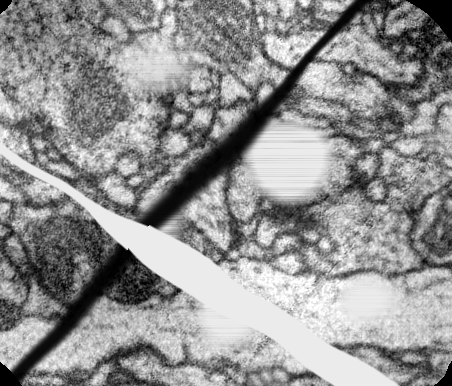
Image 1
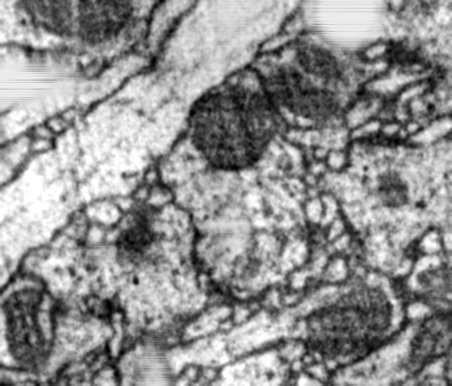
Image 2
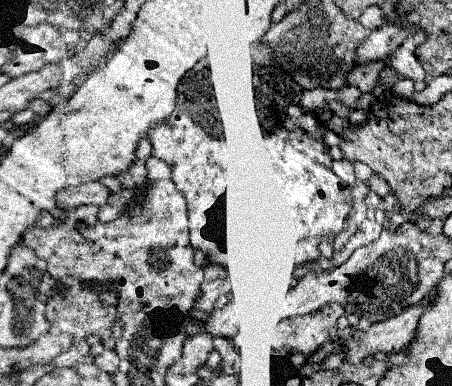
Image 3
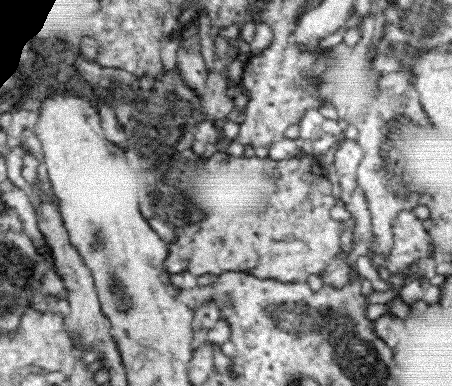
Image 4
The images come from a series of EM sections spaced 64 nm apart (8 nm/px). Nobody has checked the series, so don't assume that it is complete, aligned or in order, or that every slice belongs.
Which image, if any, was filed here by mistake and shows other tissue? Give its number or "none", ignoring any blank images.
none

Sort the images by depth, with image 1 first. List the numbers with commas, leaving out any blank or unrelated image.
1, 2, 3, 4

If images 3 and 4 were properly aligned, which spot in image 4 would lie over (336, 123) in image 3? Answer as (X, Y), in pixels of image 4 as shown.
(239, 130)

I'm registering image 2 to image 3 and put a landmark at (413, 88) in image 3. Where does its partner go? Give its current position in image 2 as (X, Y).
(398, 132)

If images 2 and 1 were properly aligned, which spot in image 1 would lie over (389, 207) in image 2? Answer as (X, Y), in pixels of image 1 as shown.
(116, 92)

